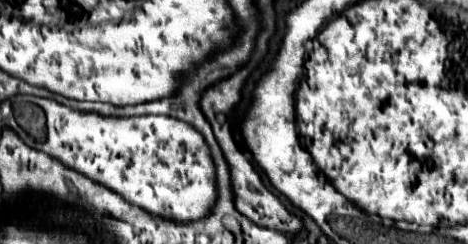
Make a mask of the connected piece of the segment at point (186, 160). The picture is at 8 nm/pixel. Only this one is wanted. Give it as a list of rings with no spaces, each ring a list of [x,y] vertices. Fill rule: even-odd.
[[[35,99],[35,103],[47,115],[47,135],[37,143],[37,149],[107,185],[153,215],[195,221],[211,211],[217,197],[215,167],[201,133],[185,125],[185,121],[165,115],[101,117],[99,113],[81,113],[51,99]]]

